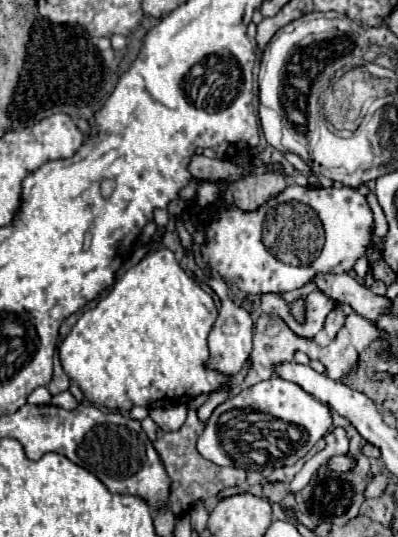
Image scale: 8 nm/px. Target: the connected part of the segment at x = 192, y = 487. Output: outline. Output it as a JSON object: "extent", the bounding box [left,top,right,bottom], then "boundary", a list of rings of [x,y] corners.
{"extent":[141,408,245,516],"boundary":[[[189,408],[185,424],[175,432],[163,432],[151,418],[145,418],[141,424],[143,424],[143,430],[147,432],[149,440],[153,442],[157,454],[161,456],[163,466],[171,478],[171,510],[175,512],[175,516],[189,512],[189,508],[193,506],[195,500],[205,500],[209,496],[217,496],[223,488],[241,486],[245,482],[245,470],[217,466],[217,464],[205,460],[197,452],[197,448],[195,448],[197,440],[201,436],[201,432],[205,430],[205,422],[199,420],[197,410]]]}

